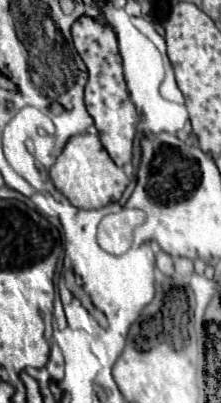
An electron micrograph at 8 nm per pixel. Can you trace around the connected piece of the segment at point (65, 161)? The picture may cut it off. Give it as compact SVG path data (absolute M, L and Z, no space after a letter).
M89 133L75 135L67 141L65 149L51 167L49 177L55 187L79 209L99 209L109 203L115 203L121 199L125 187L129 185L129 177L121 167L113 163L113 159L99 141L99 135Z

